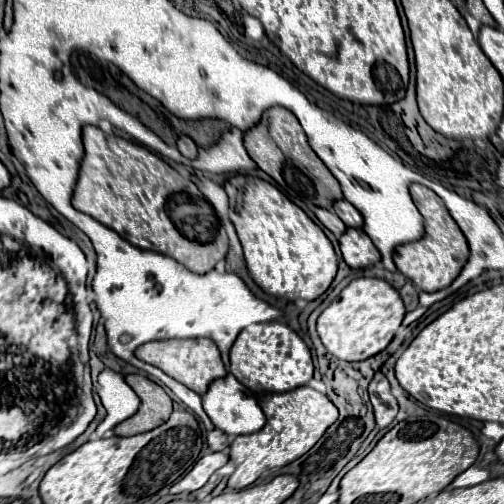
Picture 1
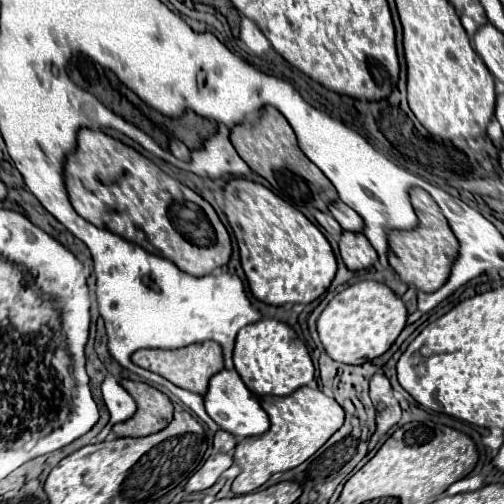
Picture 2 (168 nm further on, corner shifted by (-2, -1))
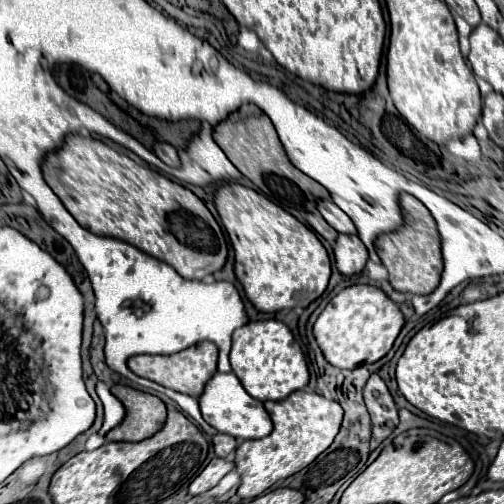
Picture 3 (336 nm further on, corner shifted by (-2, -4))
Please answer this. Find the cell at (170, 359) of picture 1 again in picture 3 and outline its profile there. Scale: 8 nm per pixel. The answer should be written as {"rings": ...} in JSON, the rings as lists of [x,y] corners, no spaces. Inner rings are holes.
{"rings":[[[199,342],[183,352],[169,356],[131,356],[127,364],[141,378],[149,378],[165,388],[199,398],[203,394],[207,380],[217,372],[217,346],[211,342]]]}

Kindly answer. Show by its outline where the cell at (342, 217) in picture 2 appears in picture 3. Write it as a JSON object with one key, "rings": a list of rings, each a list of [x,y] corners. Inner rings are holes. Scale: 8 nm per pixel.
{"rings":[[[321,200],[317,202],[317,210],[321,212],[321,216],[341,234],[357,234],[357,228],[353,224],[353,220],[331,200]]]}

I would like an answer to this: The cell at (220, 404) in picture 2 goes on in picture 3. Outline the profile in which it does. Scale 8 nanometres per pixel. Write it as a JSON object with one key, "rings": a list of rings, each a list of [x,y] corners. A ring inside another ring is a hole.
{"rings":[[[217,372],[205,386],[205,392],[199,398],[199,406],[201,406],[201,414],[203,418],[217,428],[217,432],[241,438],[241,440],[251,440],[251,438],[261,438],[267,436],[273,430],[271,418],[263,408],[263,402],[255,400],[253,396],[247,394],[247,390],[243,388],[243,384],[239,382],[239,378],[229,372],[229,374],[221,374]]]}

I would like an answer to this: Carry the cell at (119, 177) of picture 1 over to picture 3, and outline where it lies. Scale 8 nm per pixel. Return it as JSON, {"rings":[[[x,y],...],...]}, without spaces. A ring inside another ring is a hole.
{"rings":[[[69,134],[57,152],[47,154],[43,174],[71,216],[93,234],[119,238],[173,266],[187,280],[203,280],[225,266],[227,242],[207,206],[185,186],[139,166],[105,142]]]}

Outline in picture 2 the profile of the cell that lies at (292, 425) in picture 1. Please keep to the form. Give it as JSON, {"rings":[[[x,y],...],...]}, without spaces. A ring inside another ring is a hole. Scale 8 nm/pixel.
{"rings":[[[301,387],[287,397],[261,397],[261,407],[271,419],[271,429],[263,435],[247,437],[237,443],[233,459],[241,467],[241,473],[231,487],[235,495],[253,493],[273,473],[289,471],[307,461],[343,425],[345,419],[341,405],[315,387]]]}

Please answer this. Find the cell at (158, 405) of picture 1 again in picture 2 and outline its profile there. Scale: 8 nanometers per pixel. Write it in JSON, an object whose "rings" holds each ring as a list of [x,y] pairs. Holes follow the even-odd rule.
{"rings":[[[121,379],[119,383],[135,399],[137,411],[131,419],[113,427],[113,433],[117,437],[145,437],[169,425],[169,421],[173,419],[173,405],[165,393],[147,383],[129,379]]]}

